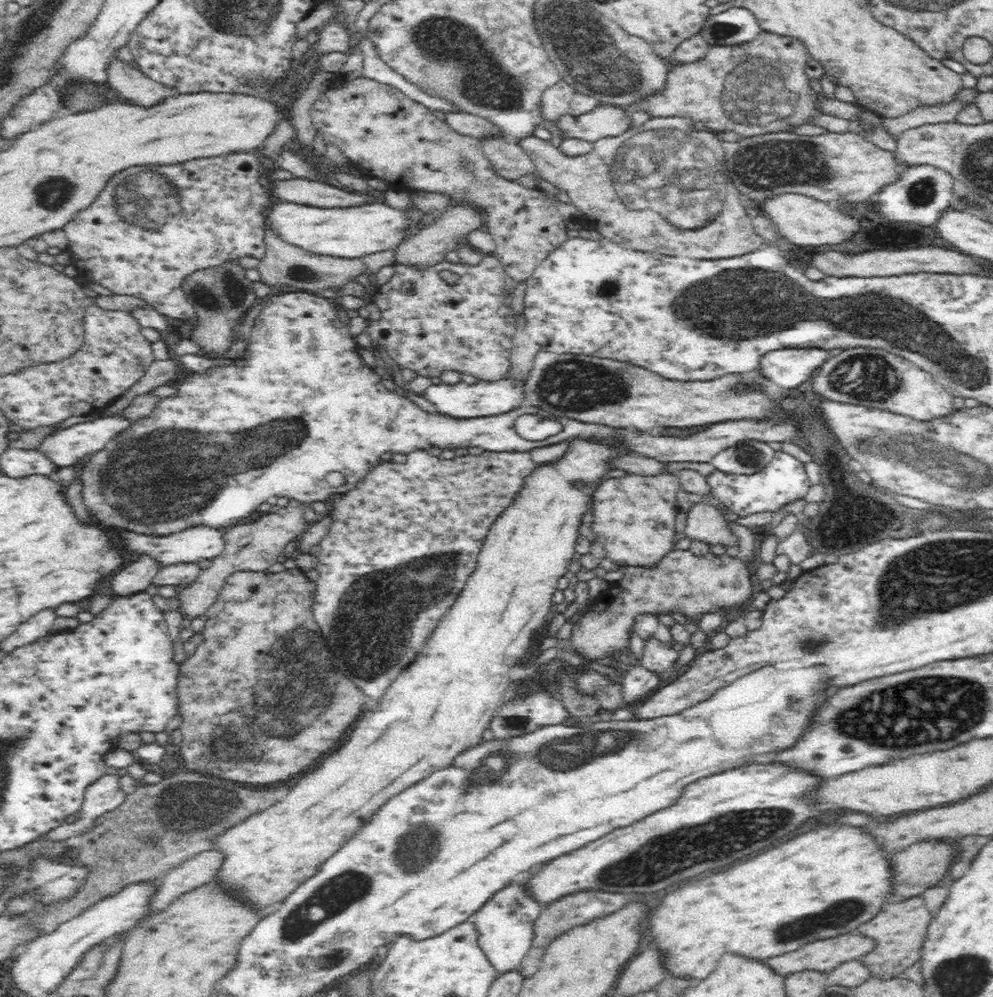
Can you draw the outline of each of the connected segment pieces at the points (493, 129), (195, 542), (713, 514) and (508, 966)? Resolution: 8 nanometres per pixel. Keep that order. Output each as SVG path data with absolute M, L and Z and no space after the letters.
M466 112L445 114L445 121L456 132L472 138L474 142L481 142L482 139L504 139L503 129L499 125L492 124L492 121Z
M206 526L188 528L182 532L176 532L169 536L146 536L146 534L134 534L124 532L122 534L124 550L136 552L136 554L150 554L159 560L162 566L168 564L180 564L180 562L197 563L199 560L215 559L226 548L226 530L214 529Z
M704 501L692 504L686 520L686 537L692 542L704 542L708 545L737 545L737 538L728 529L723 515L712 505Z
M512 882L490 899L479 911L469 918L469 922L474 925L477 932L478 947L484 951L488 963L496 969L497 975L503 975L508 971L516 971L520 969L520 962L524 960L524 956L528 954L528 950L533 940L533 924L539 914L544 910L544 904L536 903L528 893L526 893L525 885L522 883Z

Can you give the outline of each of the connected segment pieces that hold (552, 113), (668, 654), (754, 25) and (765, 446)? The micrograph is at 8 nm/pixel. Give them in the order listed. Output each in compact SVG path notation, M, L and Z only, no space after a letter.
M563 80L552 85L552 88L546 89L542 96L544 121L558 120L561 116L568 115L576 93L576 89Z
M655 636L644 638L641 665L654 672L657 679L668 678L672 673L674 661L678 658L678 652L670 644L658 640Z
M742 6L708 16L699 34L710 48L716 48L750 44L762 32L756 17Z
M744 440L713 456L711 464L728 474L756 474L772 460L776 449L771 443Z

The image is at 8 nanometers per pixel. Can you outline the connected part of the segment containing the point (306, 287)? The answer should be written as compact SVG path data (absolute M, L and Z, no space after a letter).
M271 203L264 204L260 215L262 215L264 229L264 242L266 252L260 259L256 268L259 270L261 282L270 287L286 285L297 288L300 291L315 293L324 288L342 288L348 280L353 280L366 272L365 264L360 258L336 258L335 256L324 256L308 252L299 246L286 242L269 224L269 212Z

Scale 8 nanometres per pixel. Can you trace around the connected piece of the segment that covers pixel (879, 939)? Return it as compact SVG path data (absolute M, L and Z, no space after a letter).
M916 895L909 899L887 901L880 912L868 920L870 928L864 928L860 925L860 935L868 937L876 942L874 949L859 960L870 971L871 977L882 980L893 979L901 976L906 968L910 968L914 962L920 960L922 942L926 936L926 928L932 920L930 910L924 905L924 899Z

